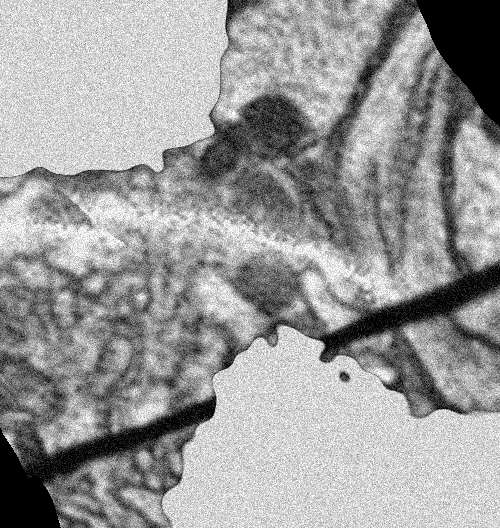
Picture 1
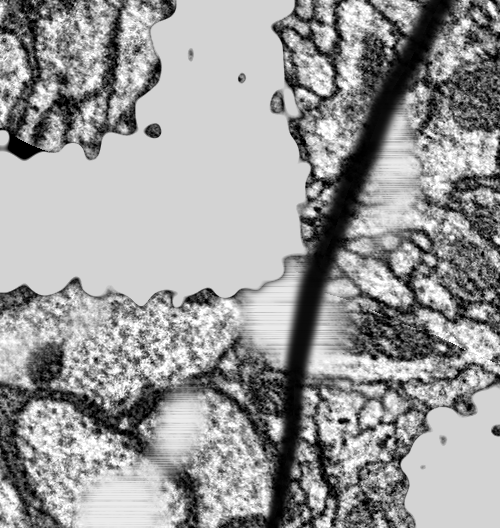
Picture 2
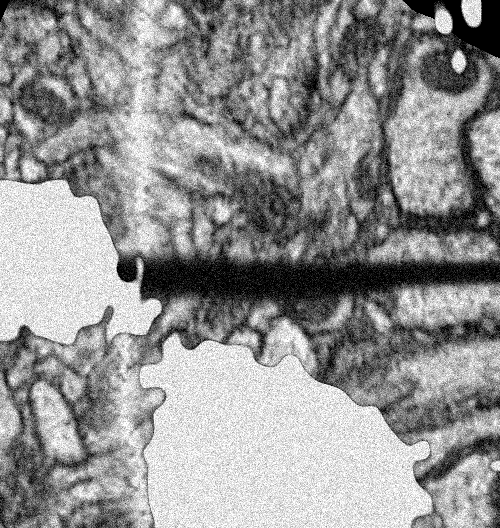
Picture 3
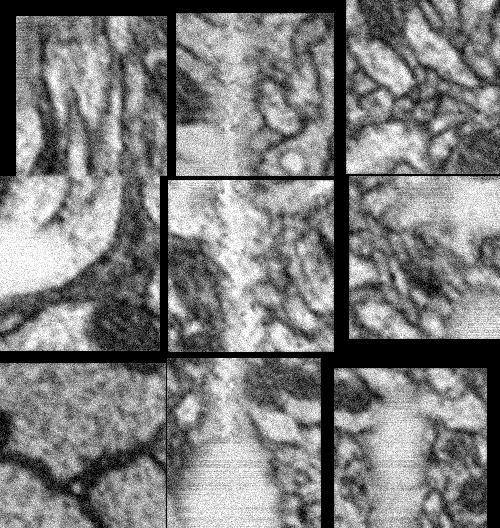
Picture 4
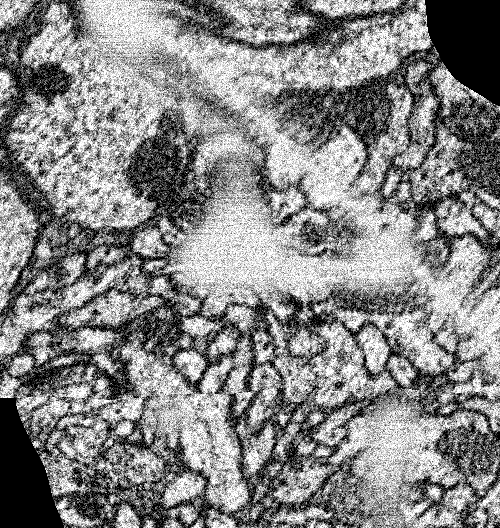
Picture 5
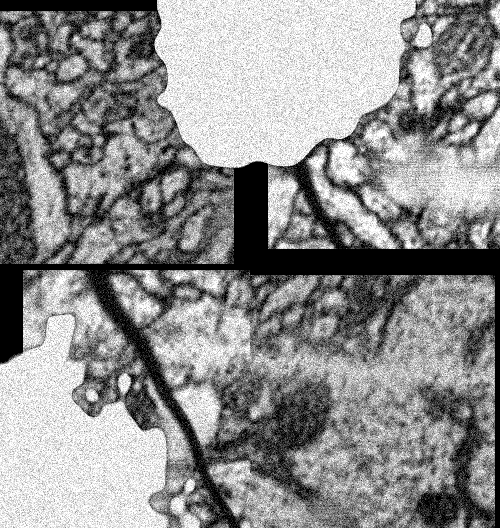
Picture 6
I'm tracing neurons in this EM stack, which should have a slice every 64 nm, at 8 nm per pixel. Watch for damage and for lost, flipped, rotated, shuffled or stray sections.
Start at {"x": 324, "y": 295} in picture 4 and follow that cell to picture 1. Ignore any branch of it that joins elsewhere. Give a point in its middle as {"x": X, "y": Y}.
{"x": 8, "y": 325}

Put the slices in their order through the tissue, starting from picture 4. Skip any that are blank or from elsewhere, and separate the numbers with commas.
4, 6, 2, 1, 3, 5

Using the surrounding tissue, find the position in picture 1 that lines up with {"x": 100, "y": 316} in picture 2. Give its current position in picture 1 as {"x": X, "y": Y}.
{"x": 331, "y": 43}

